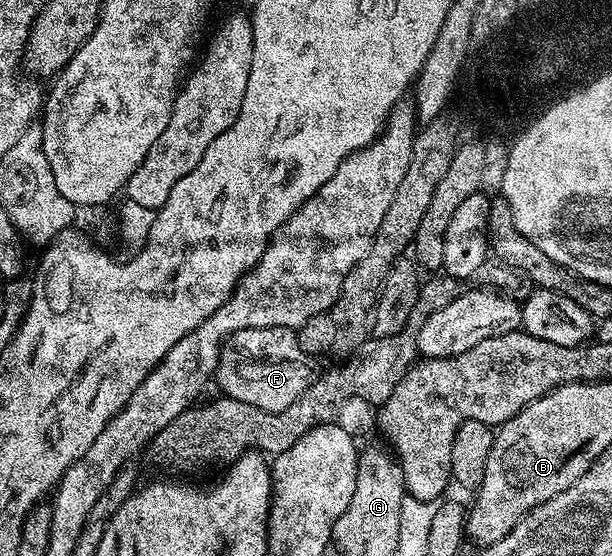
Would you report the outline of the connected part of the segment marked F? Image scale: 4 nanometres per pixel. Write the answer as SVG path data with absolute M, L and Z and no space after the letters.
M286 327L248 328L230 337L220 351L215 384L227 397L262 411L284 411L318 379L311 356L300 348L297 332Z

